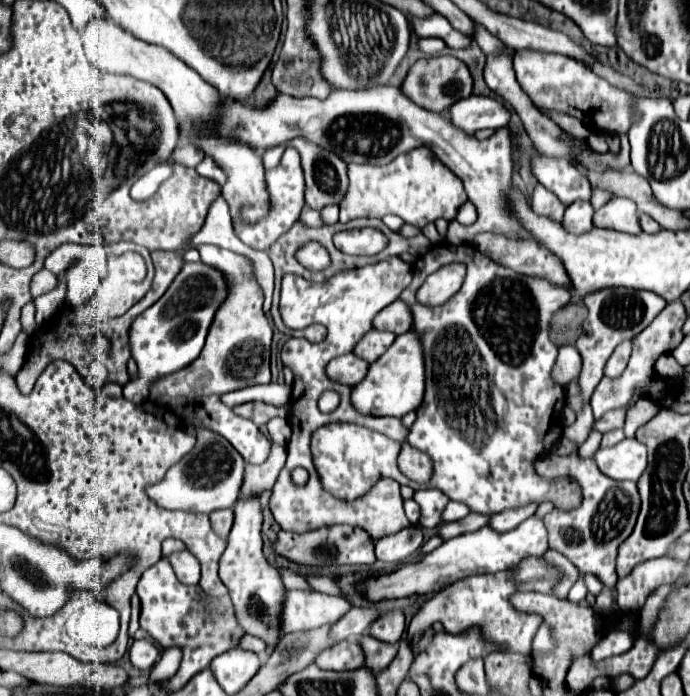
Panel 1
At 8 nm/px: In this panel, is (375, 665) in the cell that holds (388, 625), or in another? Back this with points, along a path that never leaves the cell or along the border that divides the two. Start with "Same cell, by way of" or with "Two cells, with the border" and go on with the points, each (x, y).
Two cells, with the border (367, 636), (377, 637), (380, 641), (388, 641), (390, 643), (393, 643), (394, 641), (400, 641)

